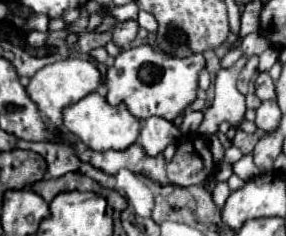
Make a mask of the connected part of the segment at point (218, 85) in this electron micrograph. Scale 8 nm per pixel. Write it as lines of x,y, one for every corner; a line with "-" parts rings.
245,58
237,60
233,64
233,68
229,68
229,70
221,68
217,72
217,76
215,76
215,100
213,100
213,106
207,108
203,124
199,126
201,136
213,134
213,120
229,120
233,124
233,128
237,128
237,124
243,120
247,106
245,106
243,94
239,94
239,90
235,88
237,74
241,72
243,66
245,66

